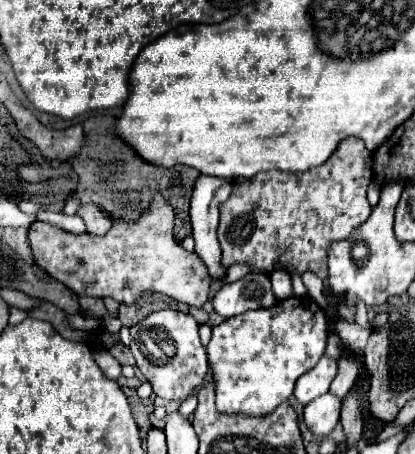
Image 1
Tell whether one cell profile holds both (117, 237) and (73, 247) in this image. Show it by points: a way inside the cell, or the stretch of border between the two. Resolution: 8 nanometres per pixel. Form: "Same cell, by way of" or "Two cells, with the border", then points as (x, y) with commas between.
Same cell, by way of (96, 249)

